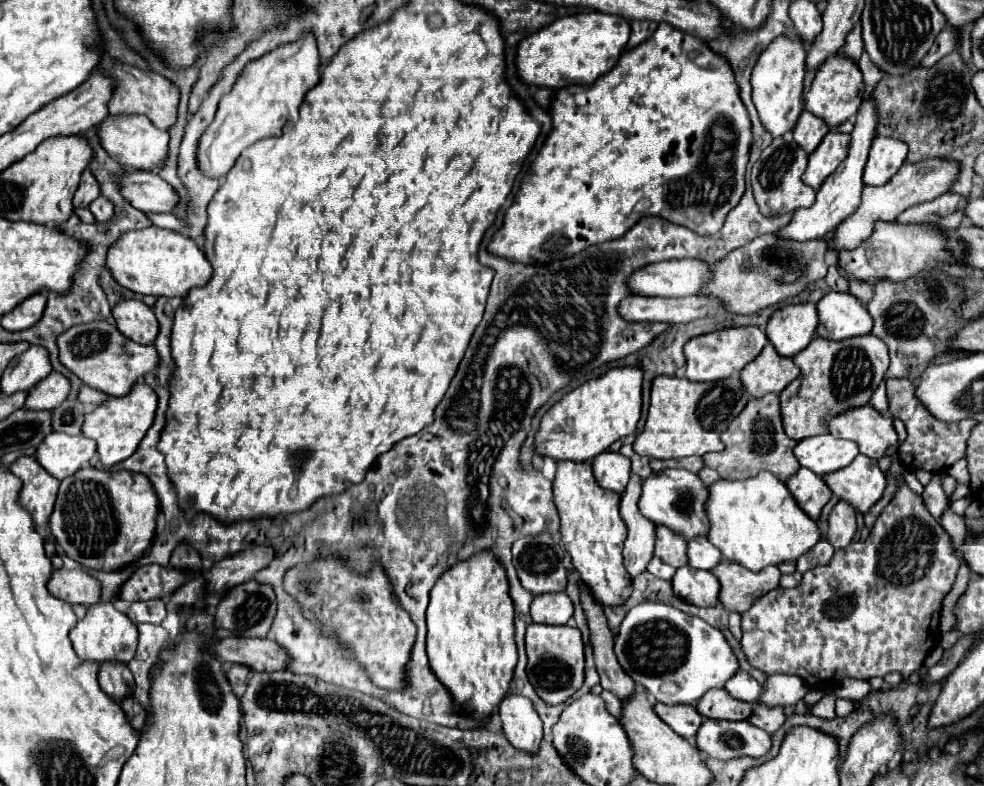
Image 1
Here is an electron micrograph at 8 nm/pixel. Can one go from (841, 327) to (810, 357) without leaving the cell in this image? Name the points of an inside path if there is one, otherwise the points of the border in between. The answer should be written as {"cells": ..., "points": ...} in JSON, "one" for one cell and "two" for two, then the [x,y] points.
{"cells":"two","points":[[817,336],[825,337],[826,339],[831,339],[832,341],[843,341],[844,339],[849,339],[850,337],[871,334]]}

